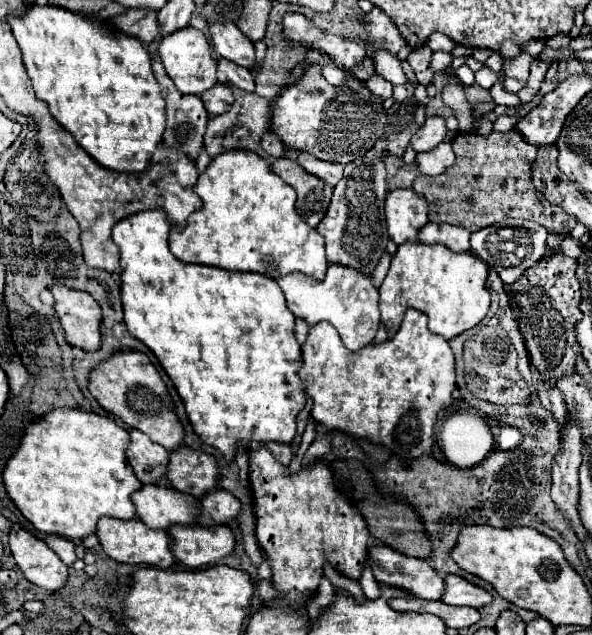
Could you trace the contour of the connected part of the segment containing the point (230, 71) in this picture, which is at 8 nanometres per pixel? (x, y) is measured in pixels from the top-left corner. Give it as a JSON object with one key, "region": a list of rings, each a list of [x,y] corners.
{"region":[[[221,57],[217,59],[217,65],[219,65],[219,71],[225,75],[225,79],[227,79],[231,85],[235,85],[235,87],[239,87],[239,89],[245,89],[245,91],[253,91],[255,81],[253,81],[253,77],[249,75],[249,69],[239,67],[239,65],[235,65],[233,61],[221,61]]]}

